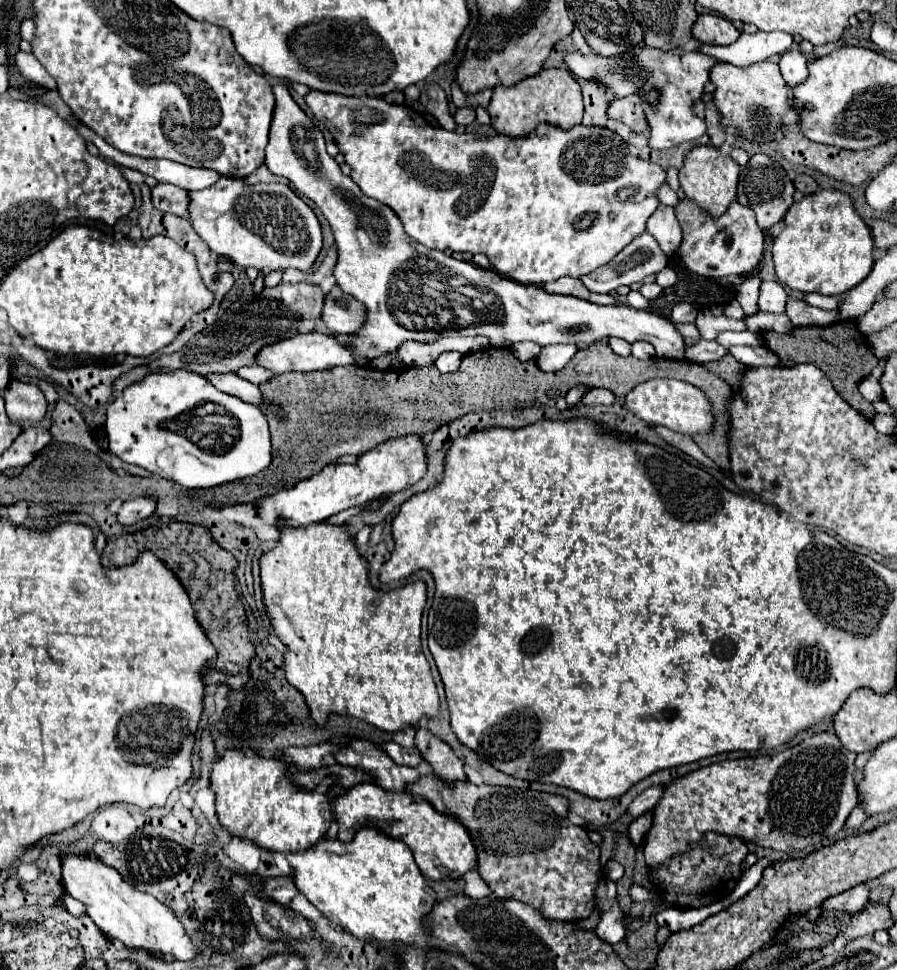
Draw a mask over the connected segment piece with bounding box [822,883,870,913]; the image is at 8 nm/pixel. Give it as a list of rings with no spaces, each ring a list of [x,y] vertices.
[[[862,883],[862,885],[856,885],[856,887],[848,889],[848,891],[842,891],[842,893],[834,895],[834,897],[826,899],[822,907],[828,909],[828,911],[834,911],[836,909],[836,911],[856,913],[856,911],[860,911],[866,905],[868,895],[870,895],[870,891],[868,891],[866,883]]]

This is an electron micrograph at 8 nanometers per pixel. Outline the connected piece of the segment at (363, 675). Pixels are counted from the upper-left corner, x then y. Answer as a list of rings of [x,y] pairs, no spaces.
[[[280,521],[280,539],[278,545],[266,553],[262,553],[260,557],[260,573],[262,573],[262,589],[264,589],[264,603],[270,615],[270,621],[274,625],[276,635],[282,639],[282,643],[288,647],[288,651],[284,653],[284,663],[286,663],[286,679],[290,685],[294,685],[304,697],[306,703],[310,707],[310,715],[318,725],[324,725],[330,713],[346,713],[352,715],[356,719],[362,719],[382,731],[400,731],[408,725],[418,725],[420,717],[436,717],[438,715],[438,693],[436,693],[436,685],[430,673],[430,665],[424,657],[421,648],[421,618],[426,605],[426,593],[428,587],[424,581],[414,581],[408,583],[400,589],[394,591],[380,591],[376,587],[372,587],[370,579],[368,579],[368,561],[364,559],[364,555],[358,551],[354,537],[350,535],[348,527],[344,525],[332,525],[328,521],[320,521],[308,527],[288,527],[282,525]]]

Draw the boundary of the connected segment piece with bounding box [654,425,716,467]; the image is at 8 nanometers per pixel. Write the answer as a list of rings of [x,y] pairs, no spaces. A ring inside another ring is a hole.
[[[656,425],[654,427],[654,431],[664,439],[664,441],[668,441],[672,447],[676,447],[676,449],[680,449],[682,453],[686,453],[686,455],[690,455],[690,457],[694,457],[696,461],[700,461],[700,463],[704,463],[704,465],[708,465],[708,467],[716,467],[702,451],[700,451],[700,447],[692,441],[692,437],[690,435],[684,435],[684,433],[674,433],[674,431],[670,431],[670,429],[666,429],[666,427],[660,427],[660,425]]]

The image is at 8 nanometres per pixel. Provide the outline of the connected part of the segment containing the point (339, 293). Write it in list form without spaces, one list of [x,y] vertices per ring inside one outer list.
[[[334,287],[324,301],[322,321],[334,335],[350,335],[364,321],[364,307],[342,289]]]

